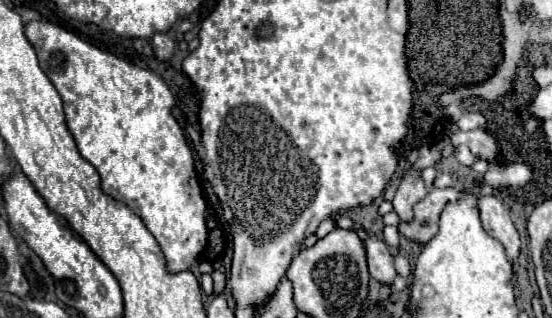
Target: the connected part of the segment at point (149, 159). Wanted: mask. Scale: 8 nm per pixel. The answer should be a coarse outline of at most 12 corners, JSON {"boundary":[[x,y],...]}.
{"boundary":[[50,21],[25,26],[101,190],[171,274],[207,203],[163,78]]}

